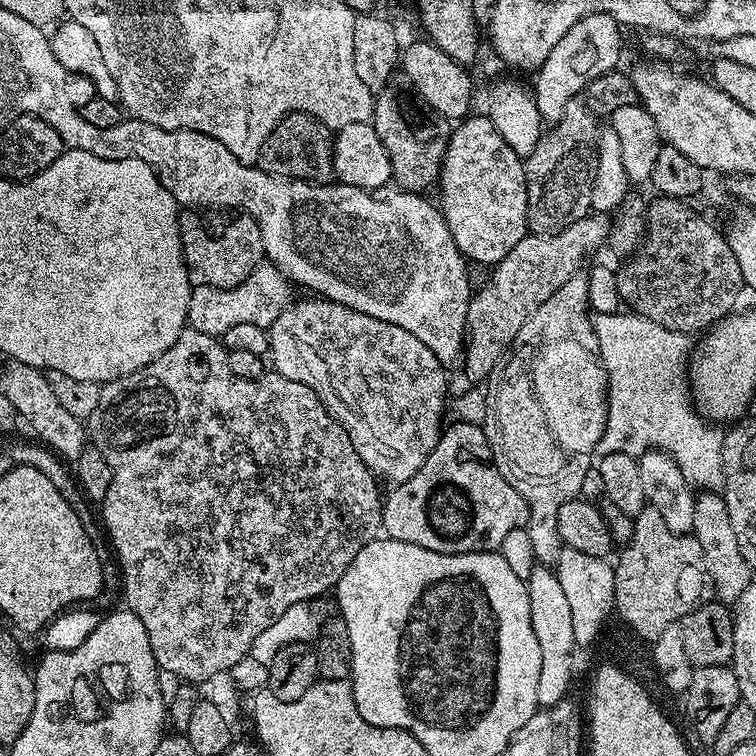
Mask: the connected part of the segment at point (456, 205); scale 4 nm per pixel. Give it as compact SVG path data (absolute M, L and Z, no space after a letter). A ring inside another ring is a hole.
M481 114L469 115L467 118L459 121L453 127L451 136L448 137L448 149L444 155L444 161L440 167L440 178L438 181L438 189L440 188L440 200L438 199L438 207L444 213L444 224L450 230L450 234L454 238L454 242L460 247L460 255L465 260L476 264L488 264L487 266L495 266L498 262L502 262L502 258L506 258L506 254L510 254L510 250L514 250L514 246L518 246L518 242L522 242L522 238L529 235L528 230L528 199L526 198L526 174L524 173L524 160L518 153L506 144L501 134L495 129L487 115Z

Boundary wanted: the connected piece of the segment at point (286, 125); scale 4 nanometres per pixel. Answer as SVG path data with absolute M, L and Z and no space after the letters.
M289 112L270 130L270 138L262 142L258 167L275 176L287 176L290 180L310 180L323 184L333 179L332 154L334 136L321 120L305 112Z

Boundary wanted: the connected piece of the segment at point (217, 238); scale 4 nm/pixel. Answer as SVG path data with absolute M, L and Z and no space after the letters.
M184 210L179 213L184 265L193 288L233 288L238 286L238 282L246 282L246 278L250 278L253 270L265 259L258 222L254 222L252 216L240 214L237 220L222 225L220 232L211 232L196 212L199 211Z

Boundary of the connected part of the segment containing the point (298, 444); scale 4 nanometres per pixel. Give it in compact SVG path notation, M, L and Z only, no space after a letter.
M185 327L174 346L158 354L154 362L142 366L142 370L134 370L134 374L109 380L103 385L98 394L98 406L86 421L91 447L101 452L112 471L109 490L98 512L101 512L107 543L116 551L127 611L136 615L146 628L157 669L169 671L189 682L212 680L215 676L228 674L236 662L251 653L254 638L267 630L285 610L290 610L290 606L331 593L342 574L346 574L346 566L354 562L358 550L382 532L382 492L380 496L377 477L362 462L358 450L354 450L354 442L350 442L350 434L343 424L328 412L321 393L302 382L282 377L275 370L257 380L238 378L238 374L230 370L228 354L228 349L217 337Z

